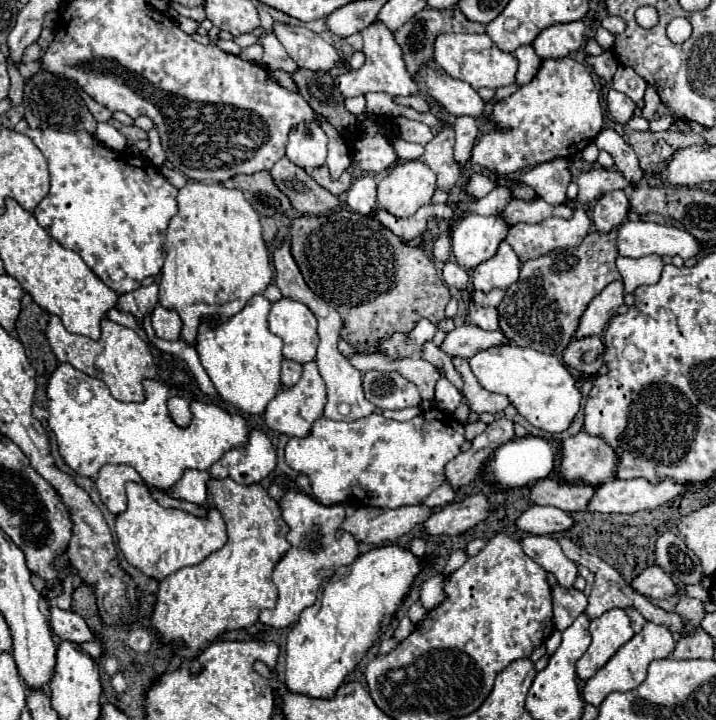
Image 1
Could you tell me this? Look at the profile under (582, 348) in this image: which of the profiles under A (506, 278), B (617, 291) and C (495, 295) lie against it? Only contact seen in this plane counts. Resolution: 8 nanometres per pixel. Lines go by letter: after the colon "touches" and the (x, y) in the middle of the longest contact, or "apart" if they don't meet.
A: apart
B: touches (585, 336)
C: apart

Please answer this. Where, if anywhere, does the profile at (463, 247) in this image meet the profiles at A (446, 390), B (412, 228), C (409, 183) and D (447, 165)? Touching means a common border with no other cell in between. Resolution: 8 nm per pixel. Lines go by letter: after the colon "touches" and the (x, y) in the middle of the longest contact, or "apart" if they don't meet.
A: apart
B: apart
C: apart
D: apart

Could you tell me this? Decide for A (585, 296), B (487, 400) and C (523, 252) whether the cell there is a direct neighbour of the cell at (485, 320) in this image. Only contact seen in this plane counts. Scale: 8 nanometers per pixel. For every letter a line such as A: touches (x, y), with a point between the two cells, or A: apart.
A: touches (497, 317)
B: apart
C: apart

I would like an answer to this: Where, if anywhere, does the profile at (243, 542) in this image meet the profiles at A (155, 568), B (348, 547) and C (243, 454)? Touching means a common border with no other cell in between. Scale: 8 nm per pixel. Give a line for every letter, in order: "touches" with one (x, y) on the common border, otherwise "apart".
A: touches (212, 551)
B: touches (279, 559)
C: touches (235, 480)

